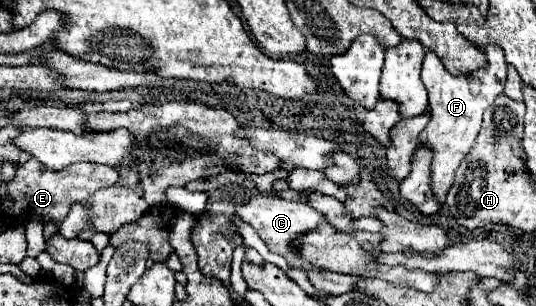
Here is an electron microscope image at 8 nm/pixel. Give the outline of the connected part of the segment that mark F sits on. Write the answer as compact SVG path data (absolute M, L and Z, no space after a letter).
M480 47L488 65L480 71L472 71L468 75L452 75L440 63L440 57L434 51L426 51L422 65L422 81L428 89L430 101L430 123L420 133L422 145L428 145L434 151L432 159L432 191L440 203L446 201L446 193L454 183L454 173L464 159L464 155L474 147L476 135L480 133L482 115L486 107L494 103L494 99L502 93L506 81L506 61L500 47Z

